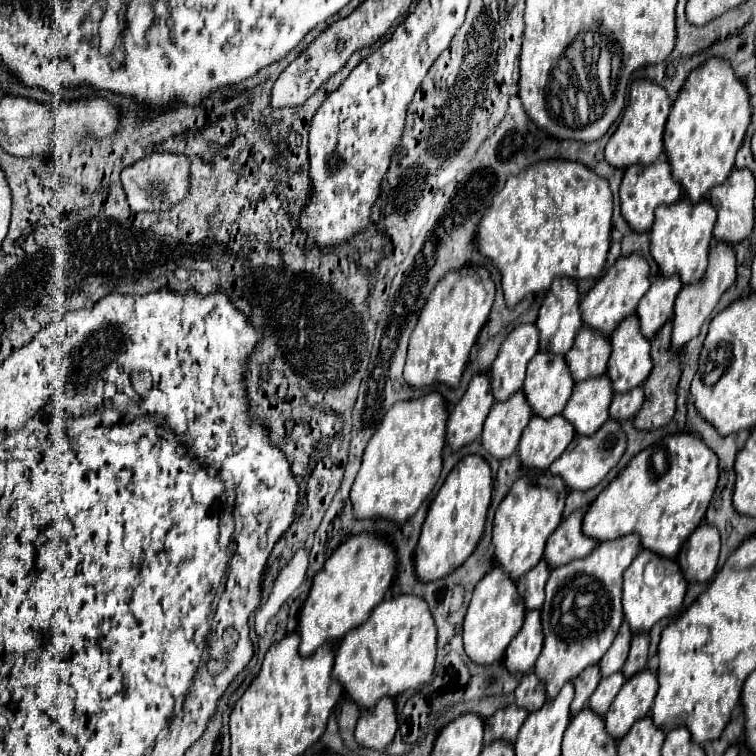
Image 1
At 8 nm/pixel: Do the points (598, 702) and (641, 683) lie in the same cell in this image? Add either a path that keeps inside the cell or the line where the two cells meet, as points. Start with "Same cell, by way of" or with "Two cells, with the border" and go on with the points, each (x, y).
Two cells, with the border (604, 718), (613, 699), (615, 699), (621, 687), (625, 684), (626, 679)

